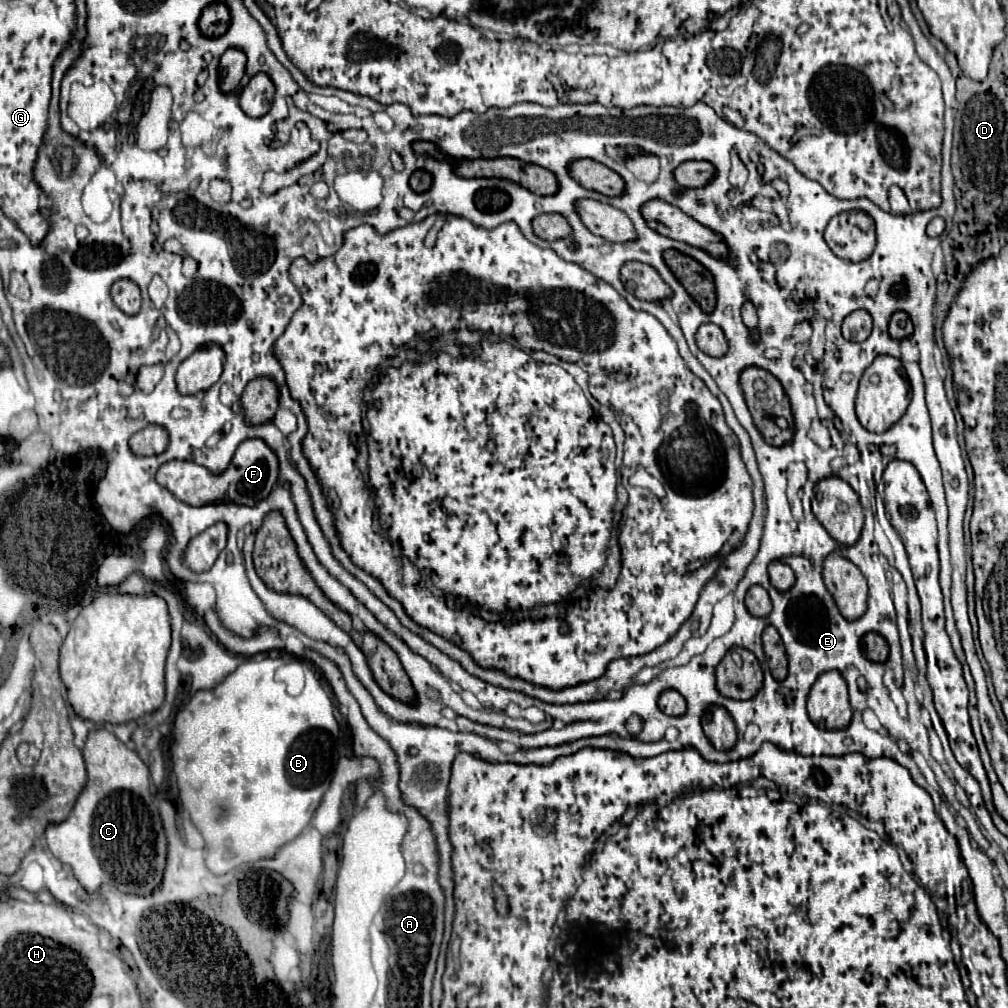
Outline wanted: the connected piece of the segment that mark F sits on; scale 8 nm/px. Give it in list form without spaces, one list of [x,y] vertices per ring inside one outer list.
[[[246,439],[244,443],[238,445],[224,473],[212,473],[194,461],[168,461],[156,473],[156,481],[162,487],[166,487],[178,501],[192,507],[202,507],[222,501],[254,507],[256,503],[260,503],[270,495],[274,483],[278,481],[278,459],[262,439]]]

